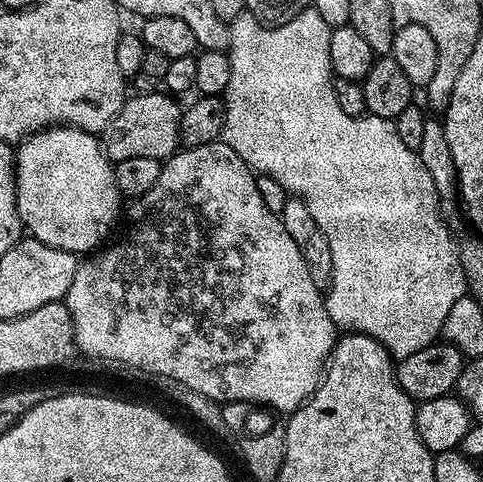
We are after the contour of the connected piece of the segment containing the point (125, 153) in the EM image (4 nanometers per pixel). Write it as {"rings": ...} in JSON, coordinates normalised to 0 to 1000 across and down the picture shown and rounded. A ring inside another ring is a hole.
{"rings":[[[346,189],[331,191],[298,191],[292,199],[267,197],[257,210],[253,228],[244,228],[244,237],[236,237],[236,245],[222,257],[211,276],[211,297],[215,317],[224,322],[224,330],[238,336],[259,332],[261,328],[319,328],[327,334],[342,334],[358,315],[366,313],[373,299],[373,234],[377,216],[371,216],[362,197],[350,195]]]}

